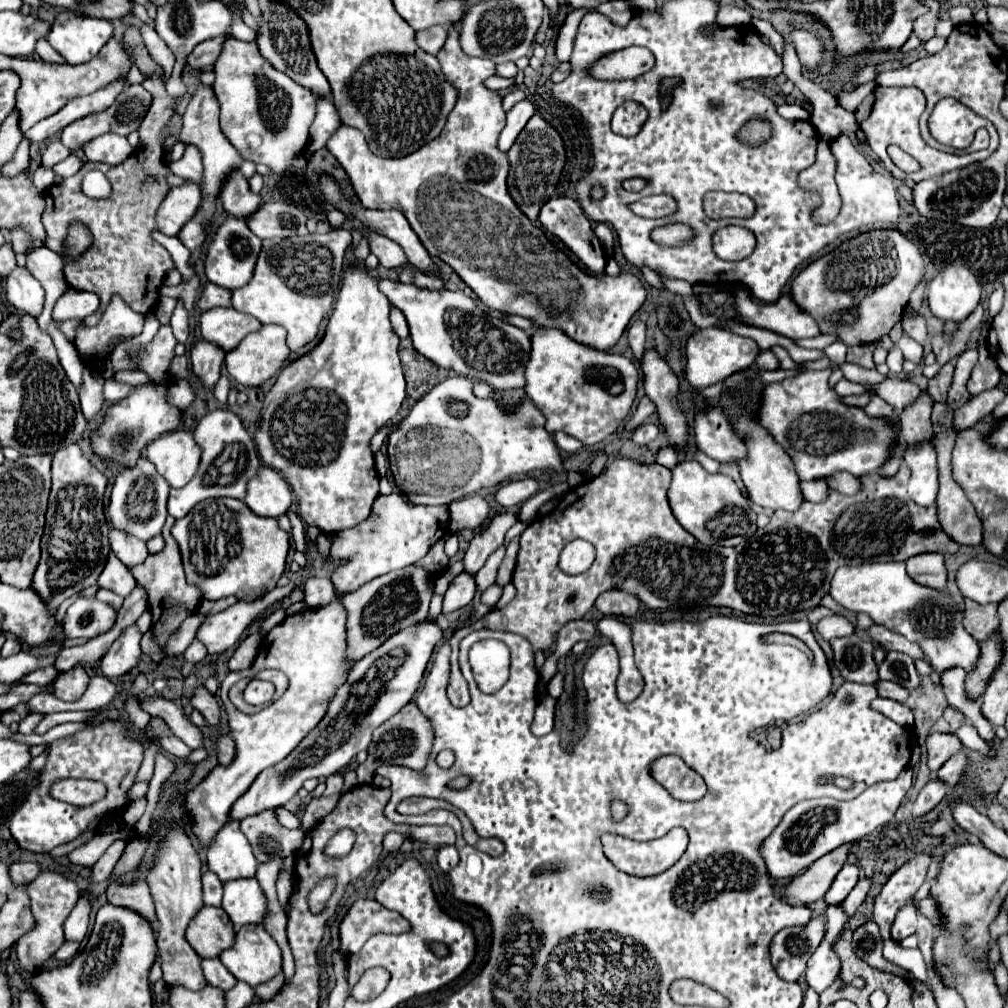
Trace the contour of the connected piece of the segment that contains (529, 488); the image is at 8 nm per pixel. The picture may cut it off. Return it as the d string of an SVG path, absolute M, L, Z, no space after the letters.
M523 478L511 484L503 484L497 490L495 500L505 508L515 508L515 506L521 506L525 500L529 500L531 496L535 496L537 492L539 492L539 482L533 478Z

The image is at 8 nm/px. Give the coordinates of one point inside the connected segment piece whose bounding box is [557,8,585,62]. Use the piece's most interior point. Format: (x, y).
(567, 32)

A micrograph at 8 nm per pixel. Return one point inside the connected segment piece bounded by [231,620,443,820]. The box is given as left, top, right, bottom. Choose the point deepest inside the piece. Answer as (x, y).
(379, 685)

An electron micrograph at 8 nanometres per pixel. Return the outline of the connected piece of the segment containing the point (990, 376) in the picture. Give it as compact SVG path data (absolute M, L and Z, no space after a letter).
M991 316L985 318L985 326L979 332L977 338L977 350L979 350L979 362L971 372L971 378L967 382L967 390L971 396L981 394L985 390L991 390L999 384L1001 380L1001 372L999 366L995 364L995 360L991 360L991 354L987 350L987 334L989 334L989 326L991 326Z

